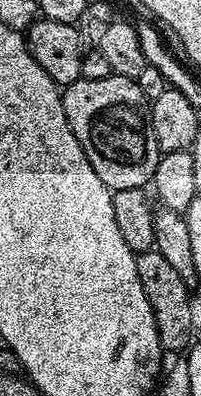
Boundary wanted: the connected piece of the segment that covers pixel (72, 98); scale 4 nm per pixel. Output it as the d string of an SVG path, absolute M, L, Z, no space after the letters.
M112 75L108 79L79 79L62 89L64 115L70 121L76 139L80 139L80 147L84 147L88 163L92 163L92 171L96 171L96 175L100 175L100 179L112 191L140 189L153 182L160 154L156 143L156 131L152 131L151 104L133 77Z

